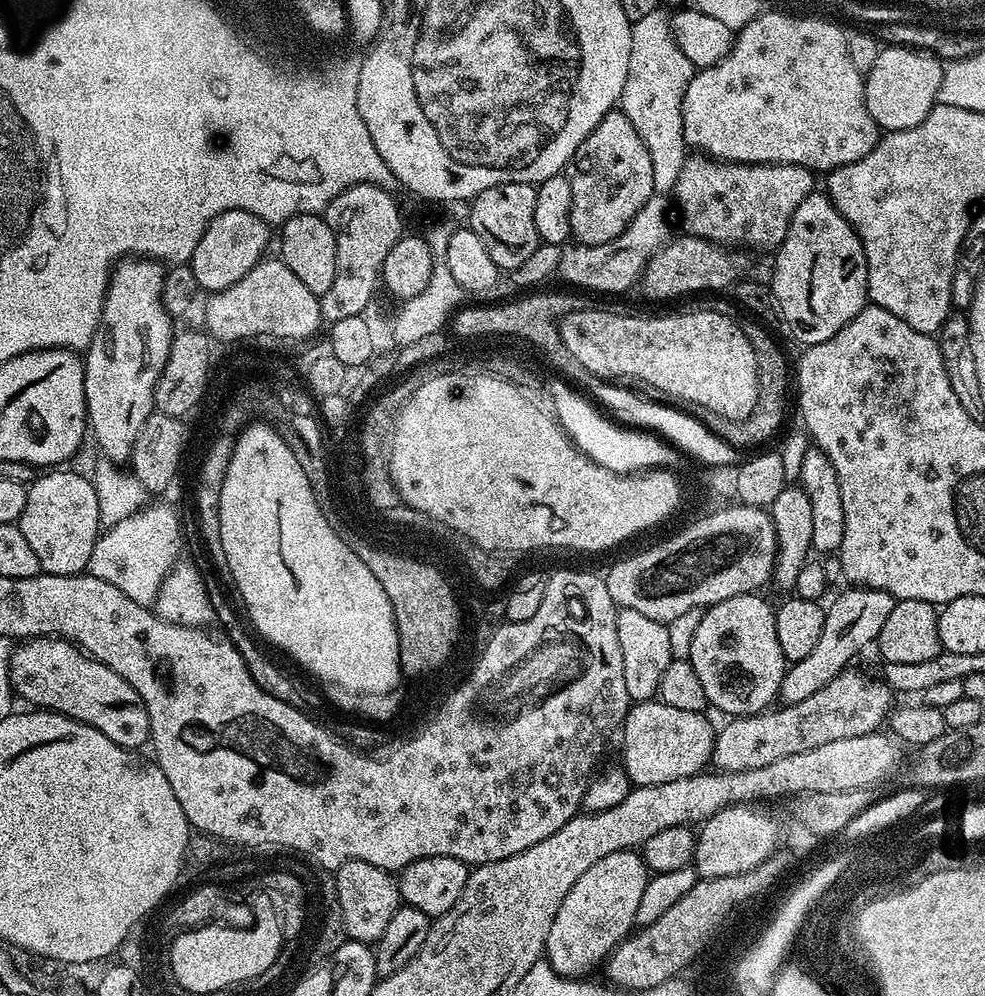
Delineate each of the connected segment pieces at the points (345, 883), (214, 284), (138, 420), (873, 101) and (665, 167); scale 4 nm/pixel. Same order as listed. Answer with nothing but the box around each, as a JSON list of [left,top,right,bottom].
[[334,860,402,945],[188,210,271,293],[83,258,174,466],[864,47,944,132],[619,9,696,196]]

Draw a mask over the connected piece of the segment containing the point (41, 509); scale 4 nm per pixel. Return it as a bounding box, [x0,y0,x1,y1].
[18,470,102,576]

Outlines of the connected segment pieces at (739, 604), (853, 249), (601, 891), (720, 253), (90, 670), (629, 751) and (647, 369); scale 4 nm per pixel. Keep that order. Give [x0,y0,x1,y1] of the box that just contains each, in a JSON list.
[[687,592,786,718],[770,190,868,346],[544,850,649,978],[638,234,748,300],[8,638,150,750],[618,698,717,788],[559,306,760,420]]

